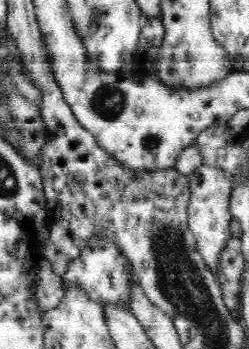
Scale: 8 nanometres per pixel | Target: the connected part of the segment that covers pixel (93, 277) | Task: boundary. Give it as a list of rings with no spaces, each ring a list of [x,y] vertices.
[[[99,235],[88,237],[86,247],[80,251],[80,255],[68,265],[66,273],[62,275],[62,283],[65,288],[80,286],[86,295],[92,300],[104,304],[112,304],[113,301],[122,300],[129,307],[129,272],[135,276],[131,263],[120,251],[120,248],[109,239],[100,239]]]

